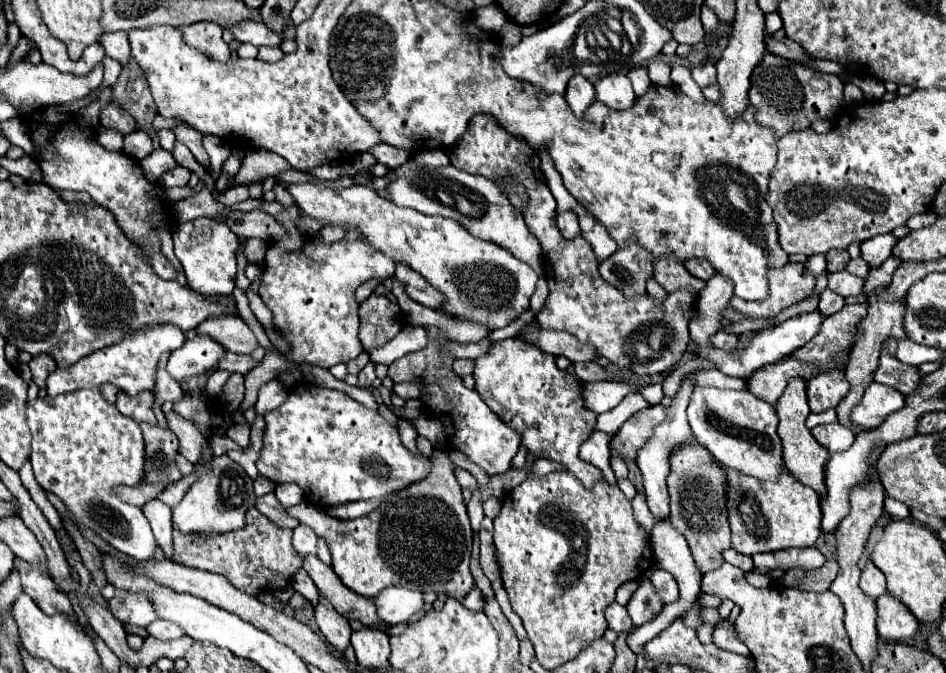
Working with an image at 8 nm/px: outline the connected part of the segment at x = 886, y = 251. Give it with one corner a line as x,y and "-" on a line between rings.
882,234
882,236
874,236
870,240
864,240
860,244
862,250
862,258
870,268
878,268
882,262
886,262
892,256
892,248
896,244
894,234

